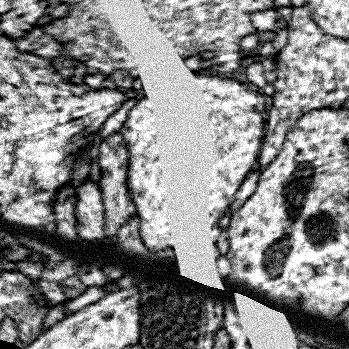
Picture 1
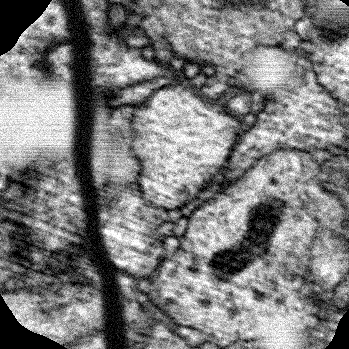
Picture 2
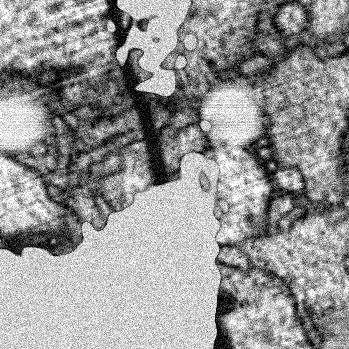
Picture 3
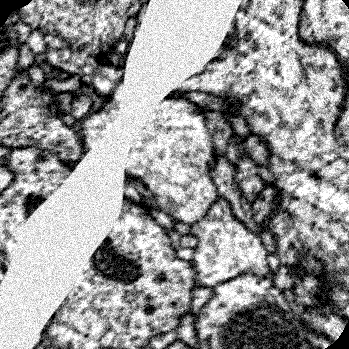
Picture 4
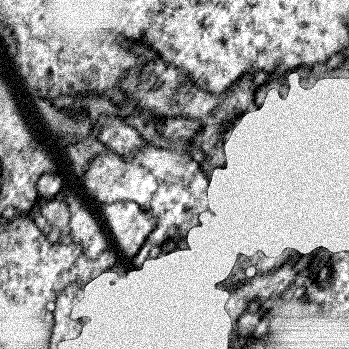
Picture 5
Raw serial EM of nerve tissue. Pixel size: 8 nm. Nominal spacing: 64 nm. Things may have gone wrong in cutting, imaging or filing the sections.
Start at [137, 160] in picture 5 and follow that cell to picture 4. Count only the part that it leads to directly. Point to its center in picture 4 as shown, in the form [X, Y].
[225, 249]

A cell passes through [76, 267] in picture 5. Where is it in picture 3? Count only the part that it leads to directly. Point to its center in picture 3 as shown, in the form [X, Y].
[310, 255]

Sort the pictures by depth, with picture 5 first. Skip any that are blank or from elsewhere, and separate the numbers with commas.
5, 3, 1, 2, 4

